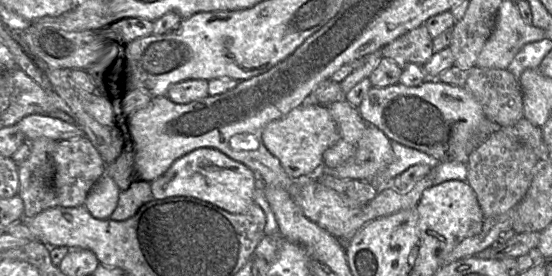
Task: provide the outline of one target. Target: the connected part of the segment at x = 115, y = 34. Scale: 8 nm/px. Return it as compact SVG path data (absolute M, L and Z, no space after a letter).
M130 19L95 30L98 47L127 47L153 34L155 21Z

